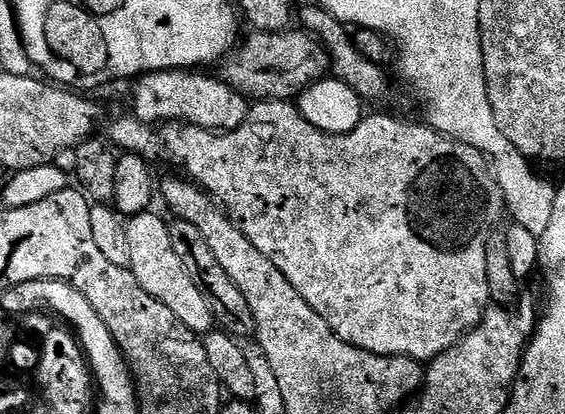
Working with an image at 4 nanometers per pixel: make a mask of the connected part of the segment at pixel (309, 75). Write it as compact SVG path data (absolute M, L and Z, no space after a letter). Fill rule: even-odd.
M291 27L284 33L249 34L251 37L230 50L220 62L220 79L228 83L241 97L254 101L288 101L297 99L312 85L327 80L330 52L311 33Z

